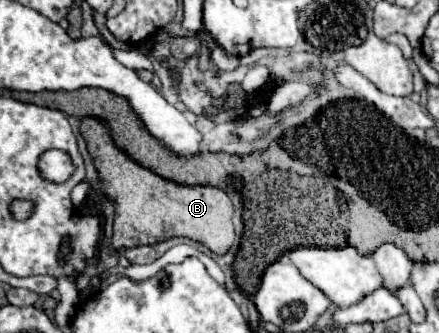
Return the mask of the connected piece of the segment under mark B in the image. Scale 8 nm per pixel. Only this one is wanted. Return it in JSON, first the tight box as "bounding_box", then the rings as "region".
{"bounding_box":[80,119,234,255],"region":[[[82,119],[80,131],[88,143],[88,151],[102,179],[102,189],[116,203],[112,249],[152,245],[170,237],[188,237],[200,241],[210,251],[220,255],[230,249],[234,241],[234,205],[226,191],[206,185],[182,187],[180,183],[170,183],[170,179],[154,175],[154,171],[146,171],[146,167],[138,167],[134,159],[126,159],[126,155],[122,155],[122,151],[114,147],[110,131],[106,131],[106,127],[98,123],[98,119]]]}

